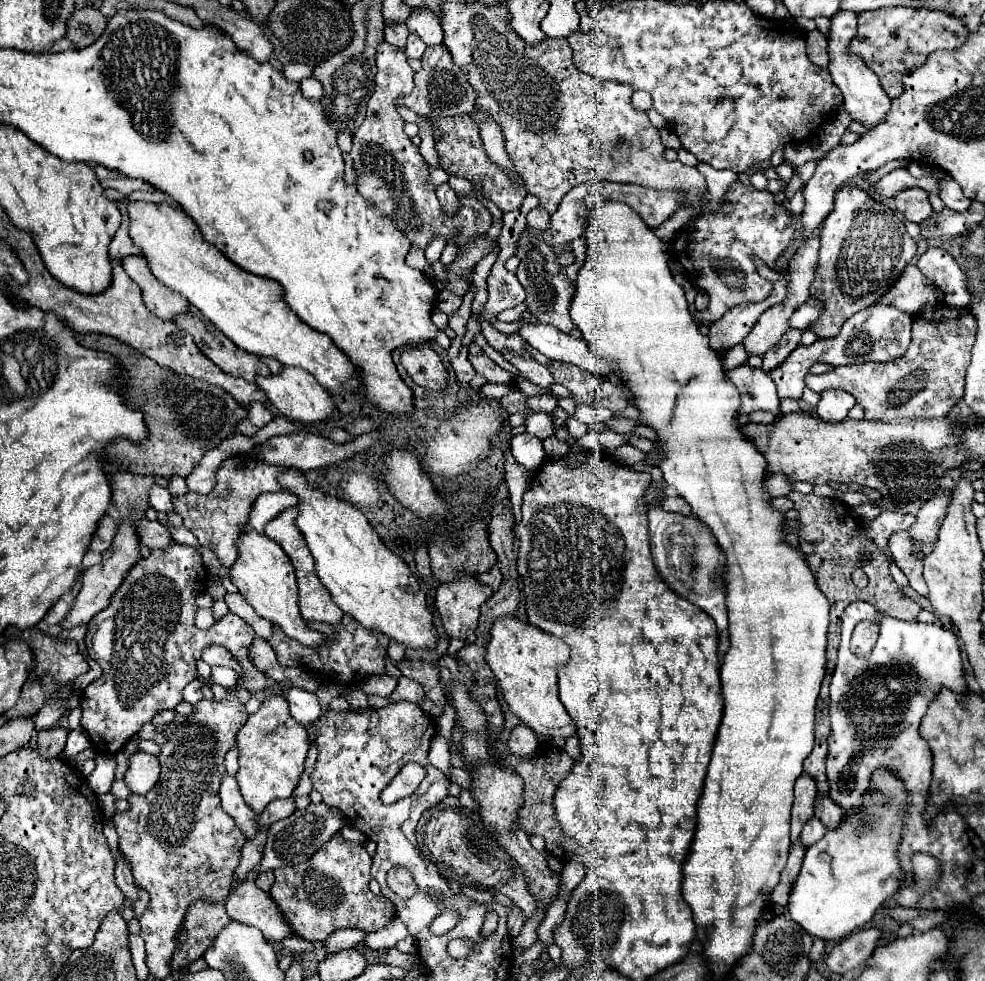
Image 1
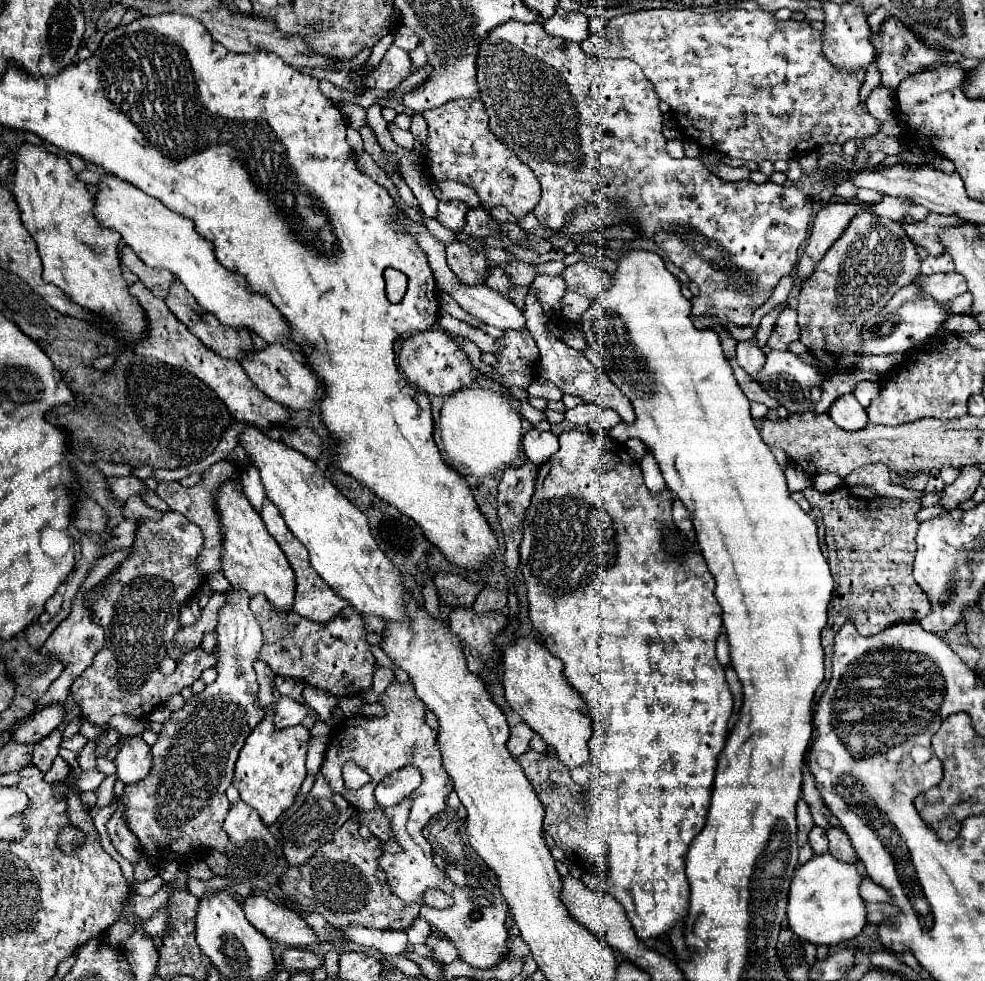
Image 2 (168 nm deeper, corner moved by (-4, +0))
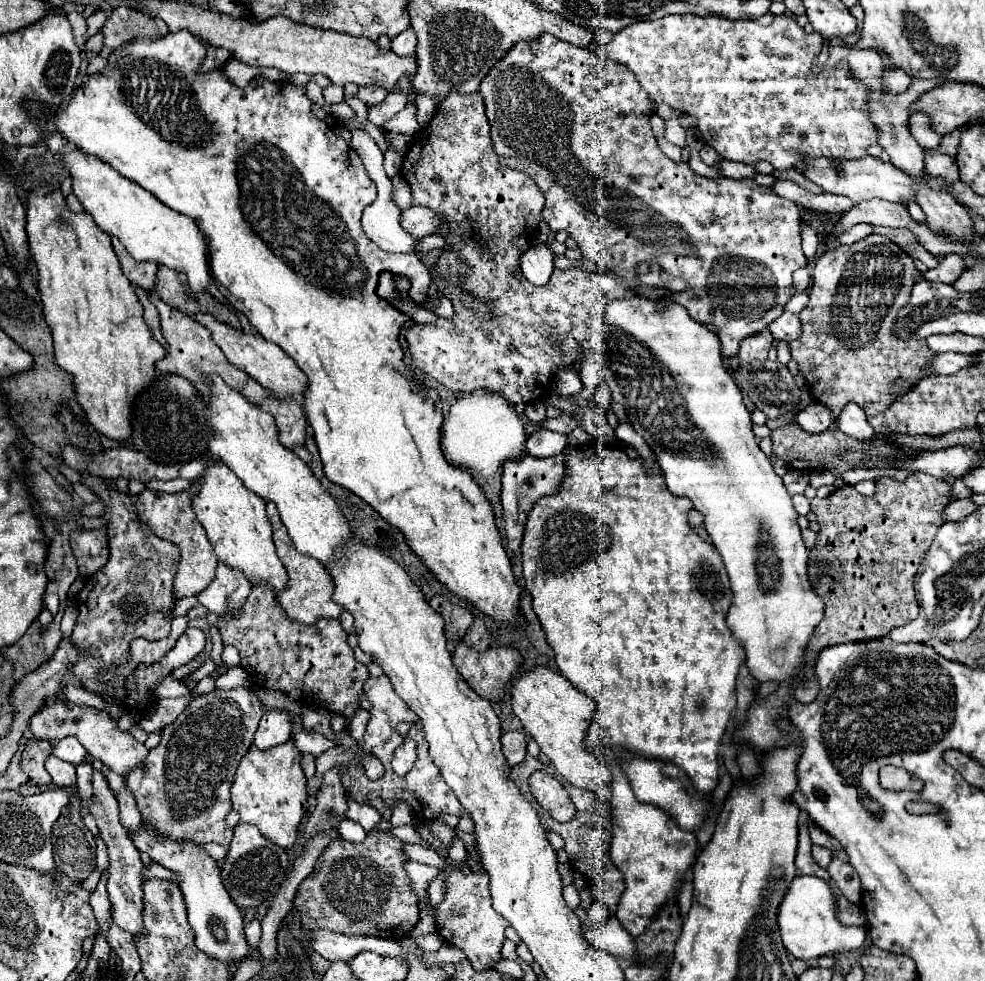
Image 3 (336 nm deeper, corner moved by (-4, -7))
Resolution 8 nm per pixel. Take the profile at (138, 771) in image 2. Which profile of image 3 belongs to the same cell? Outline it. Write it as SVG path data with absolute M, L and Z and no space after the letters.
M50 698L46 706L42 706L30 718L30 732L34 734L34 738L40 738L40 740L46 738L50 742L58 742L60 738L66 738L66 736L76 736L92 758L102 760L116 774L128 774L148 754L148 748L144 744L136 742L130 732L122 732L118 728L118 724L112 720L108 710L96 710L90 706L68 706L60 698Z

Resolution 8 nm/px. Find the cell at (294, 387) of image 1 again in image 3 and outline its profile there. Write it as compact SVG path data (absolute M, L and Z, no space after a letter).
M198 312L194 314L194 320L202 326L206 326L212 332L212 338L216 340L216 344L222 348L222 352L226 354L226 358L238 368L244 370L248 376L252 376L254 380L258 380L264 388L272 390L278 398L286 398L286 396L296 396L296 394L304 394L306 390L306 374L298 368L298 364L278 346L268 342L264 336L260 336L258 332L244 332L244 330L236 330L224 322L220 322L214 314L210 312Z

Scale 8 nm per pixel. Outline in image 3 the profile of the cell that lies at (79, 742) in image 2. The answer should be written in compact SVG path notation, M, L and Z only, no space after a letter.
M64 738L64 740L58 740L54 744L54 750L52 750L54 756L62 758L62 760L68 760L72 764L80 764L88 758L88 752L86 748L76 740L76 738Z

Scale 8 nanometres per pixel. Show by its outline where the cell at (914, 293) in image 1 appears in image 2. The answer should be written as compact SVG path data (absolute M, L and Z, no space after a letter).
M946 273L946 275L918 275L916 279L918 289L924 297L934 299L938 303L948 303L958 295L966 293L966 283L960 273Z

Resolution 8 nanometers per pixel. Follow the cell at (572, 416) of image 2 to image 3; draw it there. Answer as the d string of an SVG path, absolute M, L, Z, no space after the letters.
M560 414L558 418L546 418L542 422L542 428L548 428L548 430L560 432L560 434L570 434L576 428L576 422L572 422L572 418L568 418L568 414Z

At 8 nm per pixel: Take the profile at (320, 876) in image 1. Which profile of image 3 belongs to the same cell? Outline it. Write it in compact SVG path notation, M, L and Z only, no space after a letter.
M368 832L366 840L360 844L348 842L344 838L332 840L320 858L312 874L300 884L294 906L300 910L302 926L308 930L330 930L348 936L380 936L402 940L418 922L418 896L412 890L410 878L404 870L408 856L404 854L404 842L392 836L390 832Z

